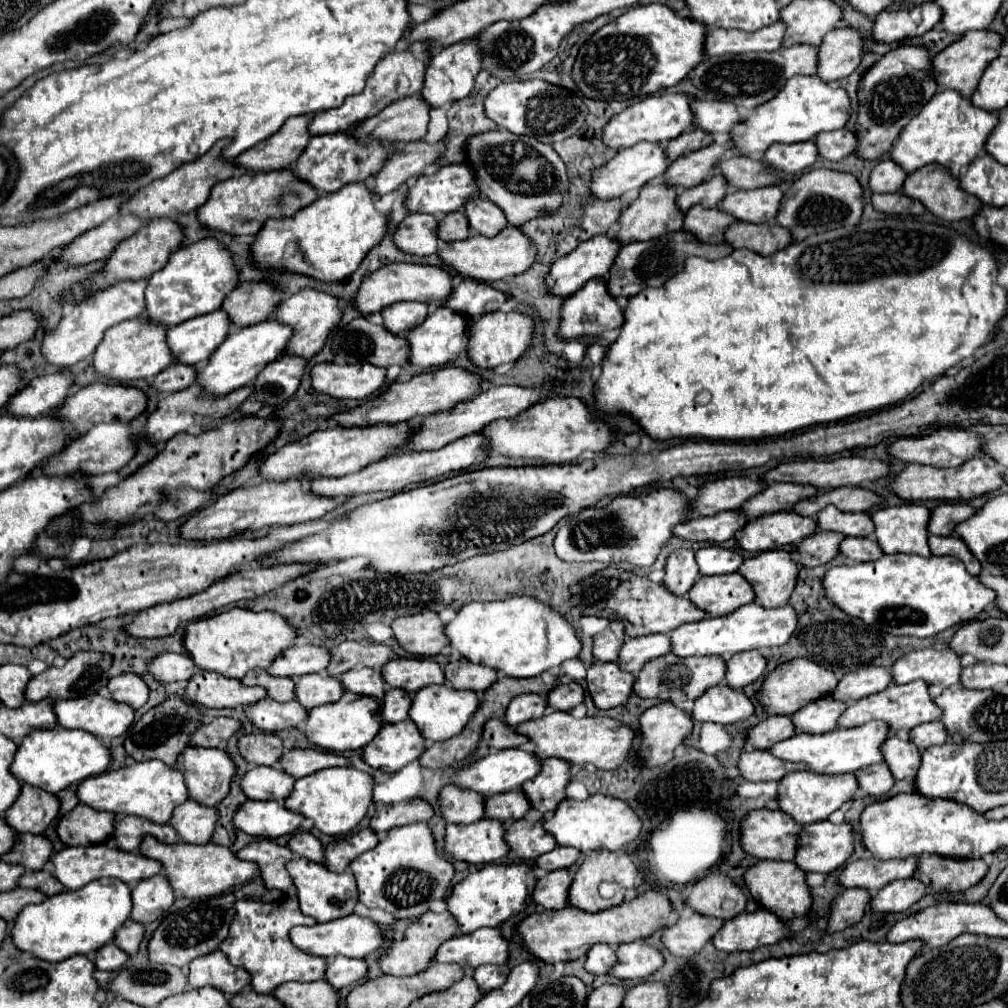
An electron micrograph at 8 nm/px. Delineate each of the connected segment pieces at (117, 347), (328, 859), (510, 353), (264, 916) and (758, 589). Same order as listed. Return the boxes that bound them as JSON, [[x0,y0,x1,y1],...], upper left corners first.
[[91,317,171,383],[325,829,379,873],[467,311,533,369],[219,887,327,993],[739,549,799,607]]

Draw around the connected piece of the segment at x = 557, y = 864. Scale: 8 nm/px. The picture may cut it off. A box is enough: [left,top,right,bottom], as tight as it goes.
[535,847,581,871]

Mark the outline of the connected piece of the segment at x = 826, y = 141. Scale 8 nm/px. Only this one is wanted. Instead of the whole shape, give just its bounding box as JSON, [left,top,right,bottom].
[813,129,857,161]

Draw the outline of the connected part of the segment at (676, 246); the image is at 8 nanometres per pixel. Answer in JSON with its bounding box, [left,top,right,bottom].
[605,231,733,299]

